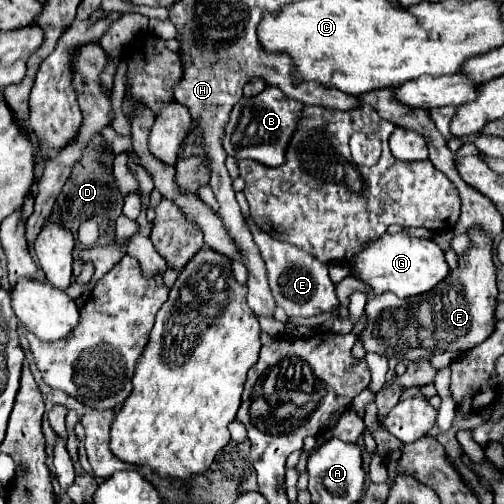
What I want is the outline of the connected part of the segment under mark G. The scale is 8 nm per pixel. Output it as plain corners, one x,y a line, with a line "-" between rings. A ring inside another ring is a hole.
406,232
382,234
380,238
372,240
372,244
360,248
354,256
352,270
356,280
364,282
372,294
378,296
384,292
392,292
398,298
424,294
448,276
448,264
444,260
442,248
434,240
414,238

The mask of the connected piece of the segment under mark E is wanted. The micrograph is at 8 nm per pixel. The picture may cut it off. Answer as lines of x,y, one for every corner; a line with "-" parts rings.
236,192
235,196
240,204
242,216
248,220
254,242
258,244
258,250
266,262
266,276
268,276
272,296
274,296
276,304
284,308
286,316
310,318
310,316
316,316
322,312
334,312
338,308
338,298
334,292
334,284
328,276
328,264
322,264
320,260
314,260
314,256
310,256
308,252
302,252
300,248
294,248
292,244
286,244
286,242
276,240
276,238
268,236
266,232
262,232
254,224
252,216
248,212
248,204
246,204
243,192

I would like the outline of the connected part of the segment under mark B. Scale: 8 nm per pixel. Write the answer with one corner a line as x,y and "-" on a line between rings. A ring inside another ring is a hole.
266,88
258,96
242,98
234,104
230,112
230,120
224,128
222,146
228,156
240,160
250,158
262,162
266,166
280,166
286,162
286,148
290,144
290,136
298,128
298,120
302,118
302,102
284,96
280,88

